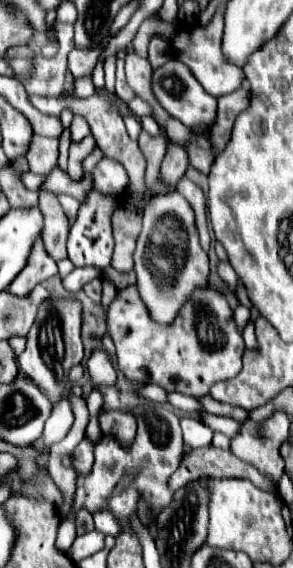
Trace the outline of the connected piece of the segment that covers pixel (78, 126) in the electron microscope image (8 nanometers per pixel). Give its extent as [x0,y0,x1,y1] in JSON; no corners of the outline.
[70,115,90,141]

